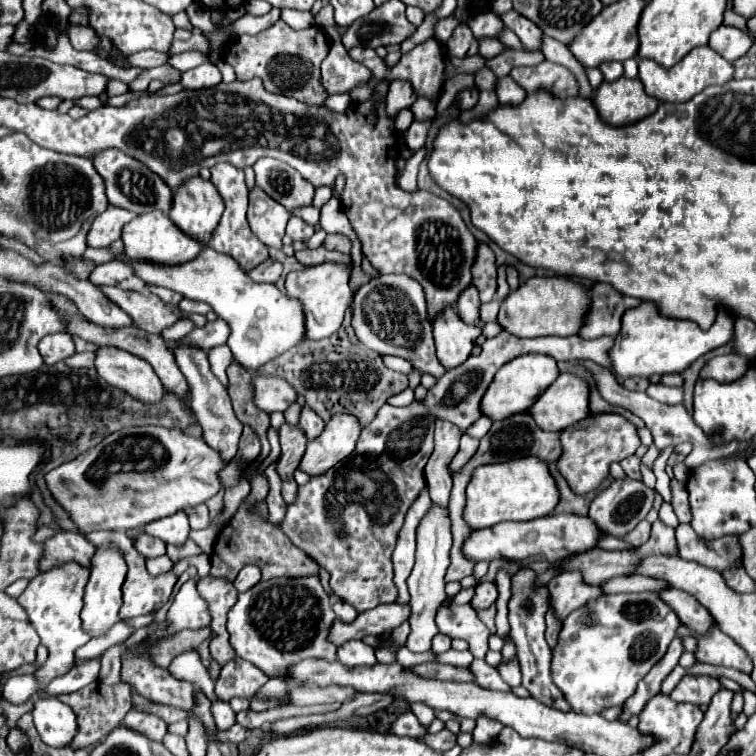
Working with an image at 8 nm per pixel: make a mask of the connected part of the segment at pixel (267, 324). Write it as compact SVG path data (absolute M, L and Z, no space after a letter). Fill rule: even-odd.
M203 247L203 251L195 259L185 261L183 265L151 265L151 261L135 261L123 251L115 255L115 259L131 265L131 269L135 269L135 273L147 285L167 287L187 299L209 303L213 311L231 327L227 345L233 353L233 361L251 373L303 341L301 303L281 293L273 283L257 283L249 279L239 263L231 259L231 255Z

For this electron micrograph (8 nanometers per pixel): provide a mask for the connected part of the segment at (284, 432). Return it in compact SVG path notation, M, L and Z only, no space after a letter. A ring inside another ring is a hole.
M283 423L279 427L279 441L281 441L281 459L279 459L277 471L283 481L281 493L287 503L293 503L295 491L297 491L297 483L293 479L293 473L299 467L299 461L303 457L307 437L303 437L303 429L299 429L299 425Z

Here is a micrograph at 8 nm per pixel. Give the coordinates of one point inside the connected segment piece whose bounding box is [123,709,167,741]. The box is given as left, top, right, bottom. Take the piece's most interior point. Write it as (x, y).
(151, 726)

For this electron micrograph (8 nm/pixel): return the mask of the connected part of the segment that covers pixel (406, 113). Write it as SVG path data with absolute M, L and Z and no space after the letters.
M402 109L397 113L394 121L395 129L397 131L405 131L414 121L413 114L409 109Z

